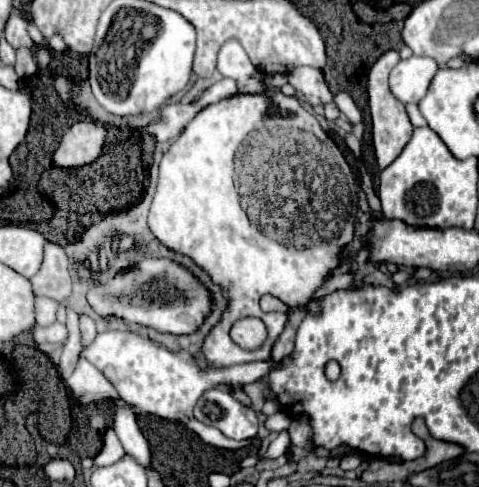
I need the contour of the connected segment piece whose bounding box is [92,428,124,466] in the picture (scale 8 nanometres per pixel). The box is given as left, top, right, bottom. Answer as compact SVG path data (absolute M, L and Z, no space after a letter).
M106 428L104 434L102 434L102 448L100 448L100 452L92 458L94 466L114 464L114 462L120 460L122 456L124 456L124 448L122 448L118 436L114 434L112 428Z

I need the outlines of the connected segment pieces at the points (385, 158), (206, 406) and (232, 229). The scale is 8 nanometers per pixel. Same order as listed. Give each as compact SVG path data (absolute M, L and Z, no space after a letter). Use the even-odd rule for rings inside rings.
M390 50L386 54L382 54L368 70L366 82L368 82L368 106L370 106L370 114L372 114L372 140L374 140L374 150L376 150L376 160L380 168L386 168L388 164L392 164L398 154L402 152L402 148L408 144L410 136L412 136L412 124L408 120L408 114L404 110L404 104L400 100L396 100L392 96L392 92L388 90L388 74L390 70L398 64L400 56L396 50Z
M212 388L198 398L194 418L206 426L218 428L232 440L252 440L258 434L258 418L252 408L220 388Z
M234 94L218 104L206 106L196 114L196 118L184 128L180 138L162 156L158 190L150 206L148 224L154 236L172 252L192 258L204 272L208 272L212 284L216 284L228 300L228 308L224 310L220 322L208 332L202 344L202 356L208 366L228 368L234 364L270 358L272 346L284 332L290 312L262 312L260 298L264 294L280 298L290 310L306 308L306 312L310 314L320 312L322 298L314 298L314 292L322 288L332 270L344 264L344 250L354 238L356 214L358 182L336 142L322 130L322 126L310 112L304 110L294 116L272 116L270 102L262 94ZM246 316L260 318L268 328L268 340L254 352L242 350L228 336L232 324L238 318Z

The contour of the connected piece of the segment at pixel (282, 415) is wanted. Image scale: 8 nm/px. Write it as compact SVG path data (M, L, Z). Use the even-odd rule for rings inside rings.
M278 412L276 416L268 416L266 426L268 426L270 430L274 430L274 432L282 432L282 430L288 430L290 420L292 420L292 418L290 418L286 412Z

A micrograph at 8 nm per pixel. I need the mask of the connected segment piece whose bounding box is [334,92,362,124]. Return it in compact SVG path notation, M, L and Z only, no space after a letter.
M340 92L334 96L334 104L338 106L338 110L352 122L352 124L362 124L362 114L360 110L356 108L354 100L346 94L346 92Z

